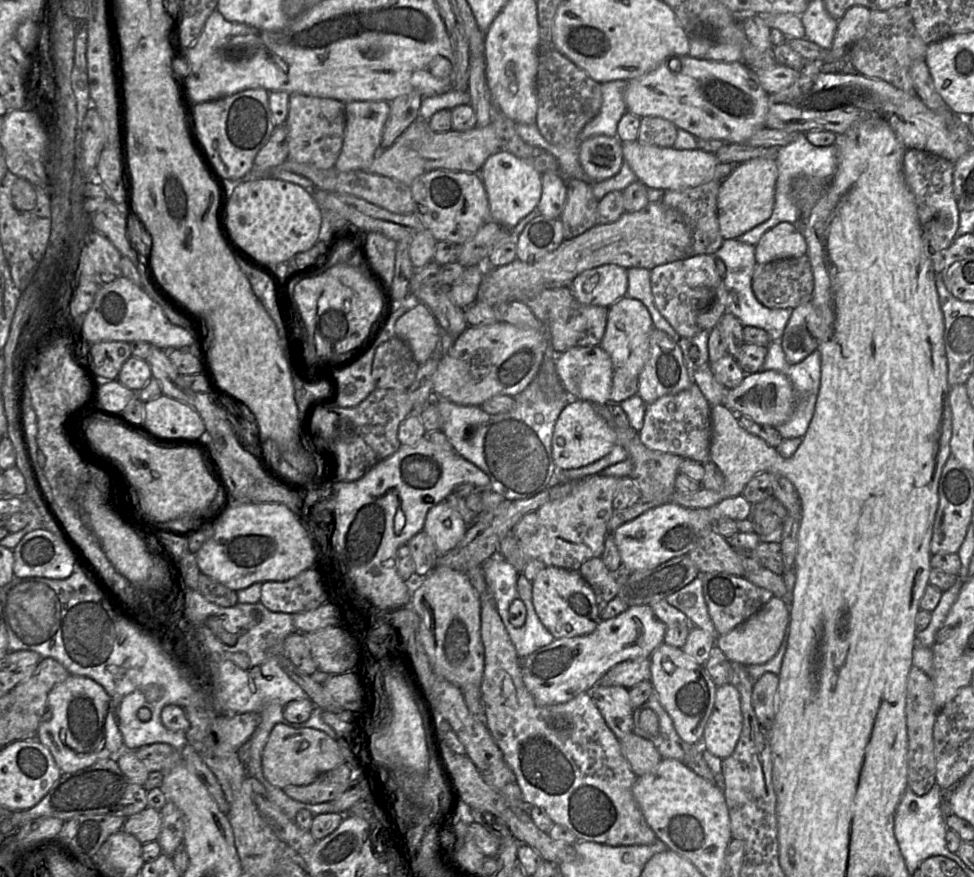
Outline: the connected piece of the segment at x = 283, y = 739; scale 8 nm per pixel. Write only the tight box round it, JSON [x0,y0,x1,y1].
[262,724,344,786]

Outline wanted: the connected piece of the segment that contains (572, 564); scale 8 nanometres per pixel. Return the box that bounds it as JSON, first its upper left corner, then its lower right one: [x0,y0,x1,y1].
[520,474,619,571]

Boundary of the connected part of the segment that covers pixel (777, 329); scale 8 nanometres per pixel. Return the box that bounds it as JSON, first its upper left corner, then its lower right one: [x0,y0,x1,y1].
[715,238,793,342]

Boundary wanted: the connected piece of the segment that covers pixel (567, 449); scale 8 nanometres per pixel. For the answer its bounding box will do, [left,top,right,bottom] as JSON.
[552,399,616,470]

